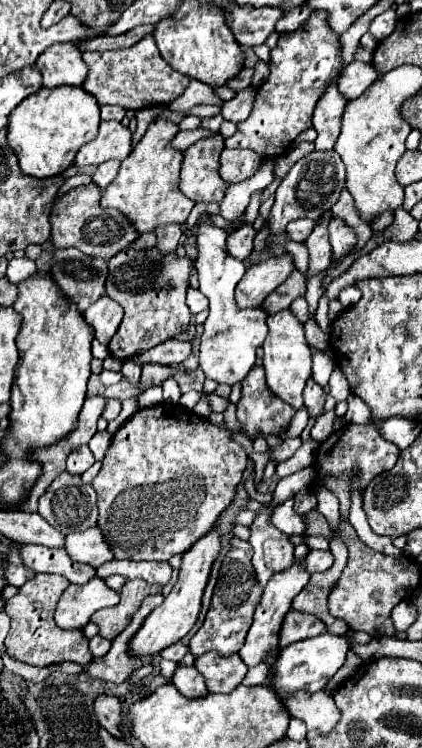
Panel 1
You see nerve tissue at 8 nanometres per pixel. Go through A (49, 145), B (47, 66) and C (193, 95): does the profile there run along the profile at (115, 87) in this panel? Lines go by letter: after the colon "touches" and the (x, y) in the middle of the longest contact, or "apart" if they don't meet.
A: touches (90, 94)
B: touches (87, 68)
C: touches (180, 94)

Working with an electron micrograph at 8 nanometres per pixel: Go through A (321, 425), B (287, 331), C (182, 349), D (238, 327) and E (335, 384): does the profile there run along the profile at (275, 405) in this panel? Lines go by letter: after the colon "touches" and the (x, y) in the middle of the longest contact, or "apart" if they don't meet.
A: apart
B: touches (273, 393)
C: apart
D: touches (248, 372)
E: apart

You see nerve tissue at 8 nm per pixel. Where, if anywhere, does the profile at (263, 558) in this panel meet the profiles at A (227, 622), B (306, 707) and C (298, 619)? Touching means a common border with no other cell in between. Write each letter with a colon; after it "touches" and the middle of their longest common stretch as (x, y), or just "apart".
A: touches (253, 565)
B: apart
C: apart

